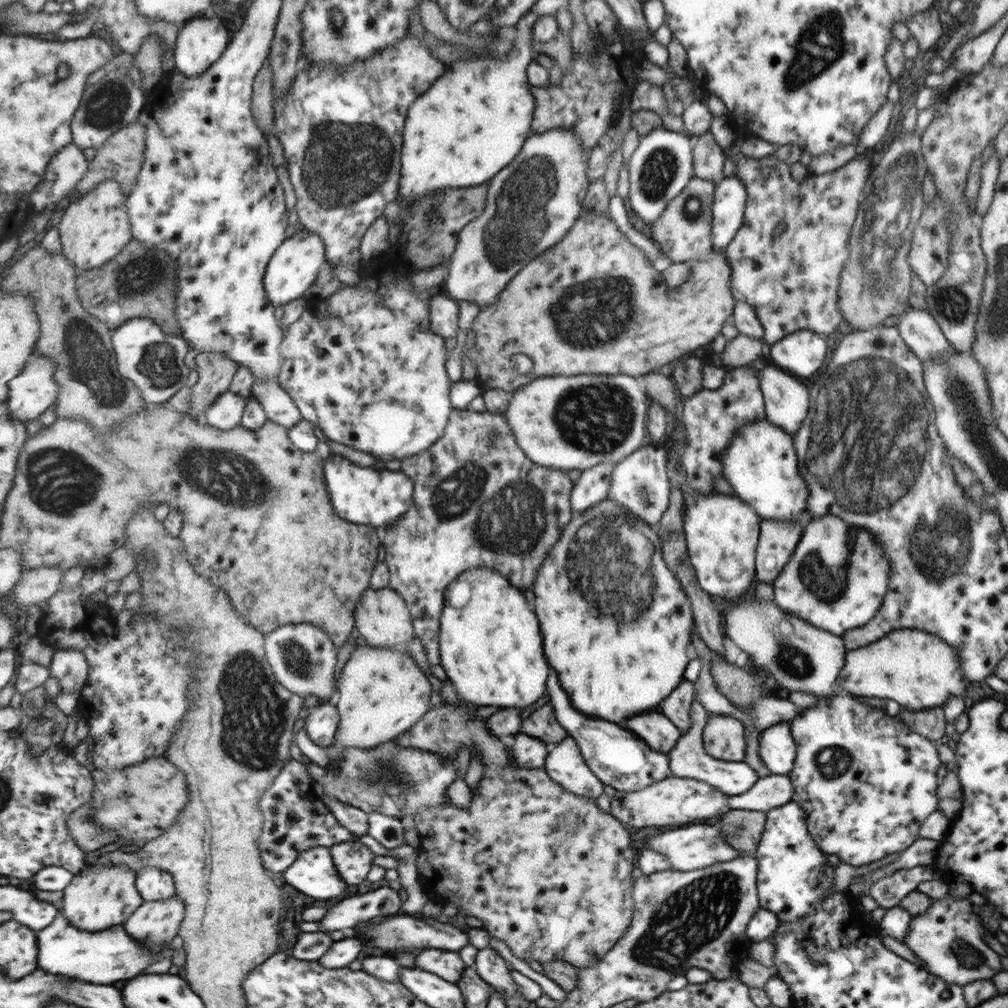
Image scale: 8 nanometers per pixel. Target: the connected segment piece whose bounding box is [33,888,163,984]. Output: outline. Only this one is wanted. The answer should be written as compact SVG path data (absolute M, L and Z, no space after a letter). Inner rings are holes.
M49 890L33 891L33 895L39 900L51 902L59 908L59 916L53 920L47 928L38 931L41 936L41 956L38 958L41 966L51 974L63 974L63 976L75 976L79 980L87 980L93 984L113 984L119 980L131 980L139 974L143 974L151 964L159 962L163 954L155 954L147 950L139 940L129 936L125 923L116 927L106 928L99 932L89 932L75 928L72 922L64 914L64 891L51 892Z

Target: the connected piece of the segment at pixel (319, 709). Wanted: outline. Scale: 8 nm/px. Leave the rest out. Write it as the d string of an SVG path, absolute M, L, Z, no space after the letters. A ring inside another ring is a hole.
M335 701L319 703L305 722L307 734L313 742L324 748L336 745L340 718Z

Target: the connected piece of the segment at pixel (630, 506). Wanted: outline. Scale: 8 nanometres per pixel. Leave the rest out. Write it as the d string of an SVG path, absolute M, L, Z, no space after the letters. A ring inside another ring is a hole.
M654 445L646 446L637 449L637 452L627 455L614 465L607 499L625 507L631 516L637 516L637 520L643 520L650 526L659 522L659 518L669 504L667 496L669 496L669 480L665 472L665 451L663 449L655 450Z

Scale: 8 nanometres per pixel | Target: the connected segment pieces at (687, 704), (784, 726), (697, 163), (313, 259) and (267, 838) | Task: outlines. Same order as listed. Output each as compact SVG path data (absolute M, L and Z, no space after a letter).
M686 679L680 680L675 690L659 704L659 712L683 733L690 727L689 711L694 700L694 687L695 685Z
M779 721L760 732L757 754L770 774L786 775L795 766L796 744L787 721Z
M705 132L700 134L692 145L693 177L701 180L721 181L721 174L725 156L723 149L717 146L712 134Z
M303 229L285 240L270 260L264 278L265 288L272 300L272 305L283 308L293 300L306 297L307 290L319 278L325 263L328 263L326 244L320 234Z
M291 758L283 767L269 791L260 799L264 812L264 832L260 838L261 858L270 872L288 870L304 852L317 847L331 848L339 843L359 838L351 829L337 820L334 812L324 803L307 766Z

